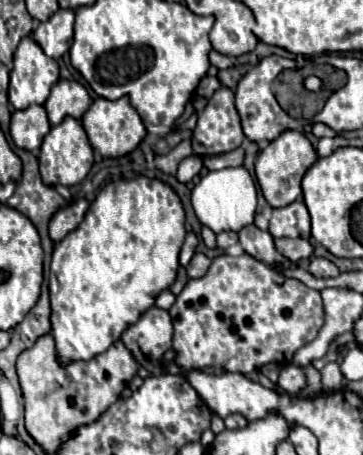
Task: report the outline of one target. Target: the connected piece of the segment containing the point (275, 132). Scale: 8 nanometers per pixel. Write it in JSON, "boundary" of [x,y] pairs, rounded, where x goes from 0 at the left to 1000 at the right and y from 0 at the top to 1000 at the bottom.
{"boundary":[[[736,123],[725,127],[708,145],[697,145],[664,176],[658,176],[658,189],[653,189],[653,211],[647,211],[647,233],[658,242],[658,255],[664,255],[664,277],[669,277],[669,290],[686,308],[697,312],[713,312],[713,308],[758,308],[774,290],[785,286],[821,286],[832,288],[843,273],[851,273],[851,264],[843,262],[810,262],[796,259],[774,233],[763,229],[752,202],[747,202],[747,180],[752,180],[752,167],[763,167],[780,149],[791,145],[791,132],[774,127],[774,123]]]}

